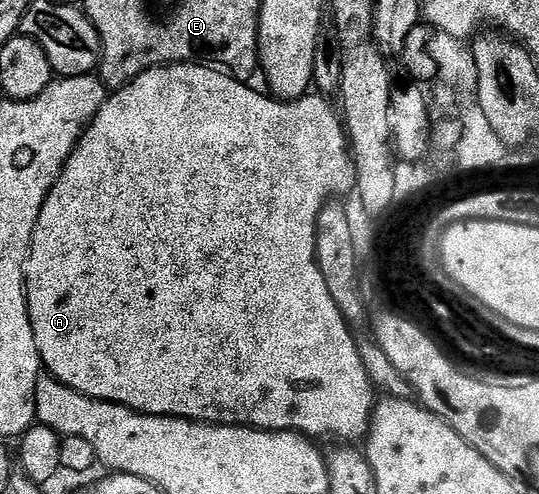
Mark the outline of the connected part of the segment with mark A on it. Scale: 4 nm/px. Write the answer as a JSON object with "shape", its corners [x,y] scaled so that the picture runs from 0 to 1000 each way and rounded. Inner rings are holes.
{"shape":[[[341,126],[269,142],[252,162],[245,162],[230,178],[212,180],[200,192],[199,204],[169,241],[169,253],[161,257],[161,265],[132,306],[132,318],[124,322],[124,334],[109,354],[109,364],[87,397],[80,435],[69,441],[69,457],[61,466],[58,514],[50,520],[50,617],[61,676],[69,684],[72,727],[78,743],[121,781],[165,806],[200,810],[243,826],[250,834],[265,834],[271,842],[332,842],[338,850],[375,850],[380,858],[434,858],[445,866],[486,866],[490,874],[551,874],[571,887],[623,883],[629,889],[623,893],[629,895],[666,895],[685,872],[688,838],[699,816],[699,794],[677,741],[672,739],[670,719],[664,717],[662,680],[651,674],[657,672],[653,658],[646,656],[633,628],[625,628],[625,611],[618,611],[618,595],[610,595],[610,579],[603,579],[603,563],[596,557],[592,532],[584,526],[584,460],[601,413],[609,411],[610,401],[620,399],[614,397],[620,389],[653,387],[659,368],[644,261],[631,221],[623,213],[620,219],[599,194],[571,190],[555,202],[527,206],[494,184],[479,186],[477,180],[464,178],[466,174],[464,168],[440,162],[434,152],[404,136],[386,134],[377,126]]]}

